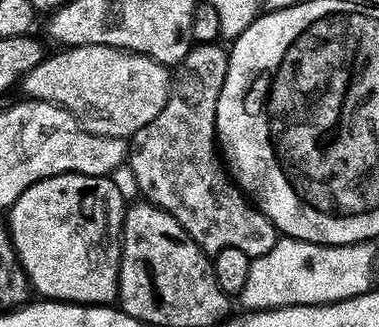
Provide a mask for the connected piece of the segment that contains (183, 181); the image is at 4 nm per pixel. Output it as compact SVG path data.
M198 45L189 53L177 68L170 88L168 105L140 133L136 133L130 143L128 171L134 174L138 187L145 198L166 211L187 231L207 255L219 255L224 249L240 249L248 253L251 260L264 257L271 253L278 243L280 232L264 212L259 211L253 202L244 194L241 187L234 182L220 158L218 137L218 102L224 89L224 81L228 77L230 57L227 48L222 45Z

